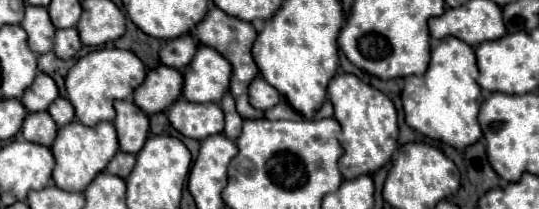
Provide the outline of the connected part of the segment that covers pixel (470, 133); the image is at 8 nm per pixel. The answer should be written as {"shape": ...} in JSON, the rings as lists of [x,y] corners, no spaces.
{"shape":[[[447,37],[439,41],[431,51],[431,63],[425,75],[405,77],[403,89],[403,109],[405,109],[405,123],[435,141],[443,141],[455,149],[465,149],[473,145],[481,137],[481,127],[477,121],[479,107],[481,107],[481,87],[477,85],[477,63],[473,49],[463,43],[461,39]]]}

